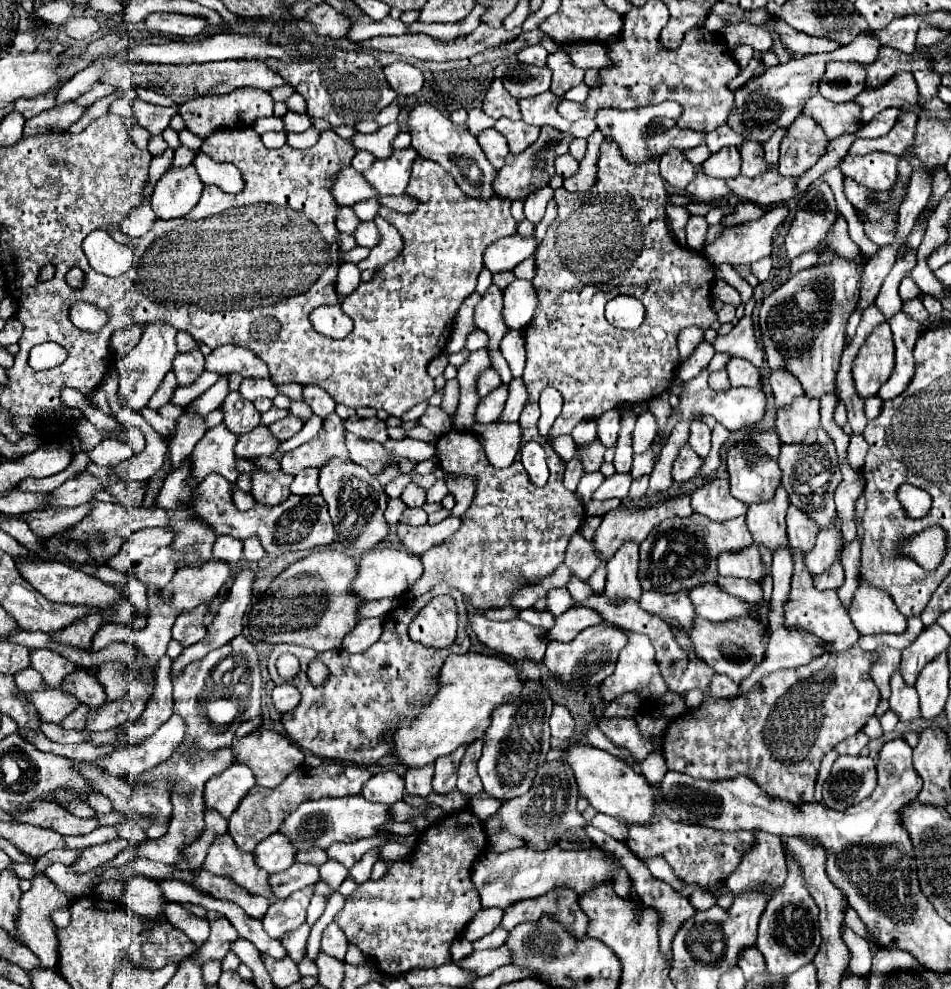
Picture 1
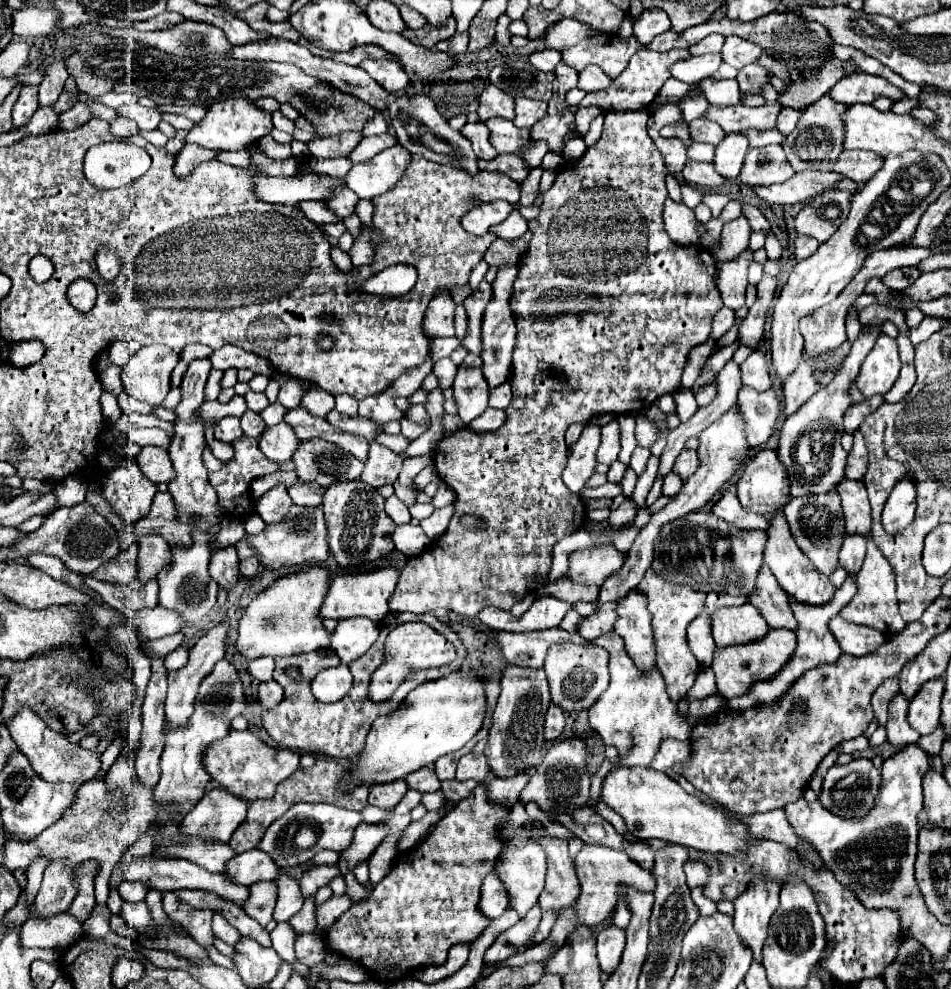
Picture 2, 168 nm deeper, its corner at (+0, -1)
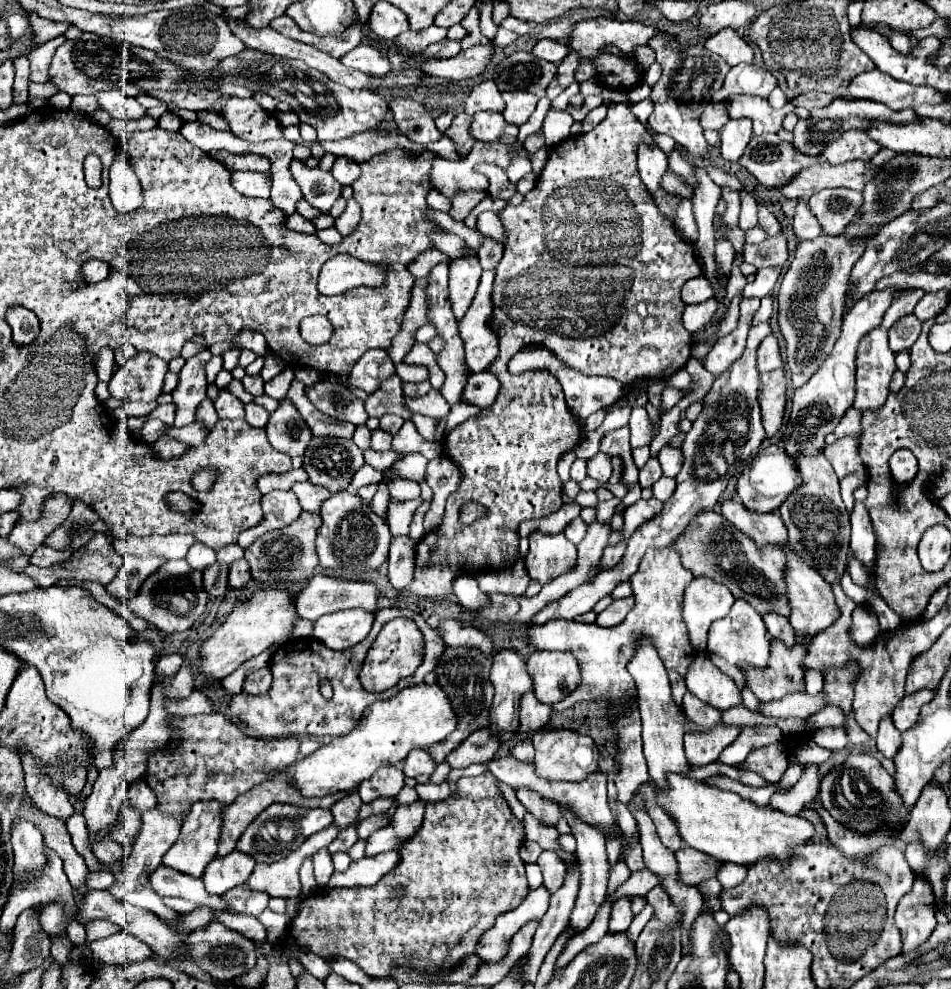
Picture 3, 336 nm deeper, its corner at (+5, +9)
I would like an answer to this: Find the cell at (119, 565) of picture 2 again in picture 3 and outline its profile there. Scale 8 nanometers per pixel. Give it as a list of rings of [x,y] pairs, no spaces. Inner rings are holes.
[[[98,532],[86,546],[82,546],[80,550],[74,550],[72,556],[66,562],[54,564],[54,566],[48,566],[48,568],[38,568],[38,566],[28,564],[22,572],[26,576],[30,576],[36,582],[36,586],[40,586],[40,588],[50,588],[50,586],[58,584],[60,580],[78,580],[78,582],[90,580],[90,582],[98,582],[98,584],[106,586],[114,580],[120,566],[122,566],[122,556],[114,550],[114,546],[108,544],[106,536],[102,532]]]

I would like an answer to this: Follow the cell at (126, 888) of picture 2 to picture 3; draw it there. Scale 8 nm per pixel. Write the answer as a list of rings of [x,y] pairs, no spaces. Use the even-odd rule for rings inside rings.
[[[90,872],[86,880],[88,880],[86,882],[88,888],[104,888],[104,890],[108,890],[116,882],[116,876],[106,874],[106,872]]]

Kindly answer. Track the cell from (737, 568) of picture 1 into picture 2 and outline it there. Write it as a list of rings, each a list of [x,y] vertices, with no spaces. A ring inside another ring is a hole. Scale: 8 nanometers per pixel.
[[[763,564],[759,568],[757,580],[755,580],[755,590],[751,592],[751,604],[755,604],[761,612],[763,618],[771,628],[787,628],[795,630],[795,618],[791,616],[789,604],[787,604],[787,594],[779,588],[775,582],[775,576]]]

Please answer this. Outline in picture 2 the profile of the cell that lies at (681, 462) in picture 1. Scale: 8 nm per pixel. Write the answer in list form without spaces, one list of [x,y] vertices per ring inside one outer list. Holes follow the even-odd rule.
[[[669,472],[667,476],[665,476],[665,484],[663,484],[663,494],[667,494],[667,496],[673,496],[673,494],[677,494],[679,490],[681,490],[681,486],[683,486],[683,480],[675,474],[675,472]]]

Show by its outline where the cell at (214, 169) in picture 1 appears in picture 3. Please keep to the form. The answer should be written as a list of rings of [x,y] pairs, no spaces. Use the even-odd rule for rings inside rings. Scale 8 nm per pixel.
[[[232,172],[232,186],[244,194],[244,196],[258,196],[258,198],[268,198],[270,196],[270,186],[272,178],[262,178],[258,172]]]

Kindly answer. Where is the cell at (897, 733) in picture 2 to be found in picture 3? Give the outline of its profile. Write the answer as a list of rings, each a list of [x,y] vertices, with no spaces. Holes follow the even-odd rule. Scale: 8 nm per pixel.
[[[884,718],[880,722],[880,732],[878,732],[878,738],[876,738],[876,748],[882,752],[884,758],[894,760],[894,756],[900,750],[900,746],[902,746],[900,732],[894,728],[892,718]]]

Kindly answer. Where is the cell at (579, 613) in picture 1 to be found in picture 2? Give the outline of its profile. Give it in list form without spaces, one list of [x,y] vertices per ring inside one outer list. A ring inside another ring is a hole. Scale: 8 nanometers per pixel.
[[[597,610],[595,614],[583,618],[579,624],[577,624],[577,634],[591,642],[595,638],[599,638],[601,634],[605,632],[611,632],[613,630],[613,622],[615,622],[615,612],[603,612],[603,610]]]

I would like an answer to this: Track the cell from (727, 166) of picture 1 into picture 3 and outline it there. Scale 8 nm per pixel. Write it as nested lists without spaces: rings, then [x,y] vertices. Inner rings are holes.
[[[748,118],[730,120],[720,130],[720,152],[728,162],[736,162],[752,138],[752,122]]]

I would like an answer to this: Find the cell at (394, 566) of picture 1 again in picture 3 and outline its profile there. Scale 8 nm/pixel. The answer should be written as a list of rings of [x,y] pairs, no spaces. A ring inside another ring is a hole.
[[[316,574],[296,596],[296,614],[304,620],[316,620],[324,614],[332,614],[348,608],[376,610],[376,586],[368,582],[336,580],[324,574]]]

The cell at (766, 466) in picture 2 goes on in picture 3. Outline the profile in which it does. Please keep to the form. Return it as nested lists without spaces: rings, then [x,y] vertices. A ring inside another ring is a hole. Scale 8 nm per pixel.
[[[764,448],[760,450],[746,472],[738,478],[738,496],[748,510],[754,512],[774,512],[782,506],[782,502],[800,486],[802,478],[794,458],[790,458],[780,448]]]

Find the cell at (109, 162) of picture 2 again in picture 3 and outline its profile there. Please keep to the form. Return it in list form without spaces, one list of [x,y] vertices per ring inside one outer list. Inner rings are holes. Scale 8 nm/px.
[[[94,154],[86,156],[84,172],[86,172],[86,184],[90,188],[100,188],[102,186],[102,178],[100,178],[100,174],[102,174],[102,162],[100,162],[98,156],[94,156]]]

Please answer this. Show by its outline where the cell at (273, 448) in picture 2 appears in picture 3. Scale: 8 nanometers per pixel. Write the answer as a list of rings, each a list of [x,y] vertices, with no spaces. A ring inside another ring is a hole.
[[[288,398],[280,402],[274,414],[270,414],[266,434],[270,438],[270,444],[288,456],[304,456],[312,440],[308,424],[302,420],[300,412]]]

